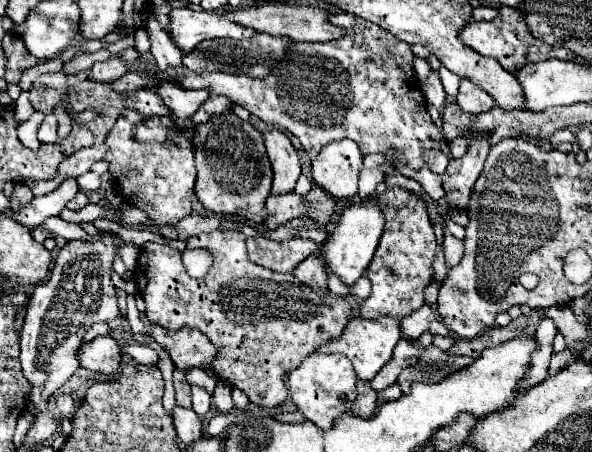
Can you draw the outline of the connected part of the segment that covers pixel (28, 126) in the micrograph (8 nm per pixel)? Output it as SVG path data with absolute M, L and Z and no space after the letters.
M34 112L30 116L30 120L26 120L26 122L22 122L18 126L18 138L30 150L38 150L40 148L40 142L36 138L36 132L38 132L38 126L40 126L42 120L44 120L44 114L42 112Z

